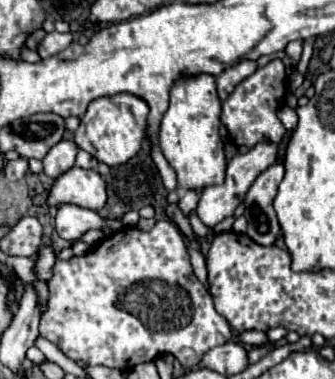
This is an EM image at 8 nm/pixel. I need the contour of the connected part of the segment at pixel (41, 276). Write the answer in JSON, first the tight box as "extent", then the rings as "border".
{"extent":[34,245,56,283],"border":[[[52,245],[40,247],[38,257],[34,261],[34,275],[36,275],[36,279],[48,283],[50,275],[52,275],[52,269],[54,269],[54,263],[56,263],[56,251],[54,251],[54,247]]]}

